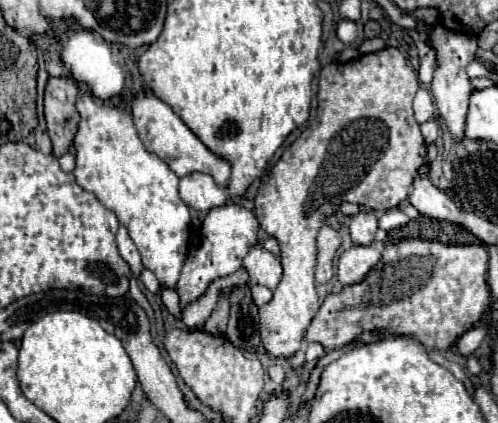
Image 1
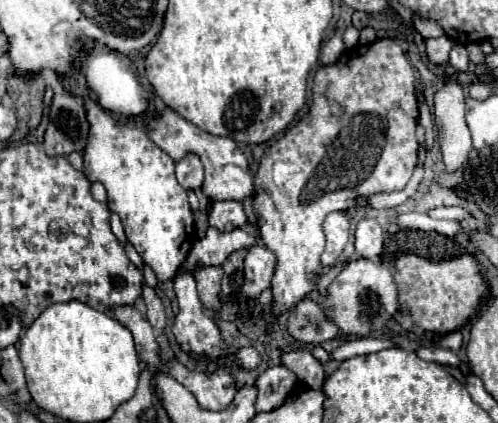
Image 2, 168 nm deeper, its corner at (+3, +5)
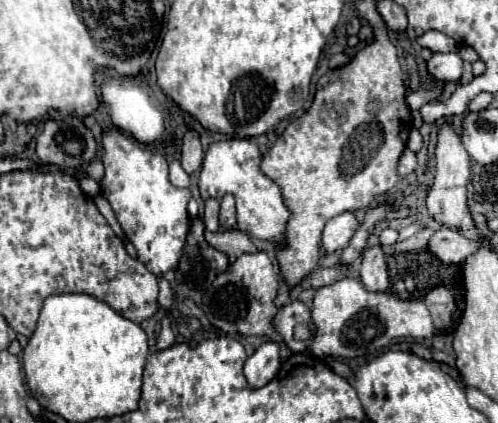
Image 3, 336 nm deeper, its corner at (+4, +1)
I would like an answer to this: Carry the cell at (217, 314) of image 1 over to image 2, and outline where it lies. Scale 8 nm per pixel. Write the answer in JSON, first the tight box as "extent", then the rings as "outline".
{"extent":[194,267,222,311],"outline":[[[200,267],[194,277],[198,283],[198,297],[204,307],[220,311],[220,281],[222,281],[222,267]]]}

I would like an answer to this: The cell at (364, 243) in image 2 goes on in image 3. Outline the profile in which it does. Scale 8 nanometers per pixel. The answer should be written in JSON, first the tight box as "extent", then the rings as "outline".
{"extent":[361,247,389,291],"outline":[[[371,247],[363,251],[361,283],[367,291],[387,291],[389,289],[387,263],[385,263],[385,255],[381,247]]]}

